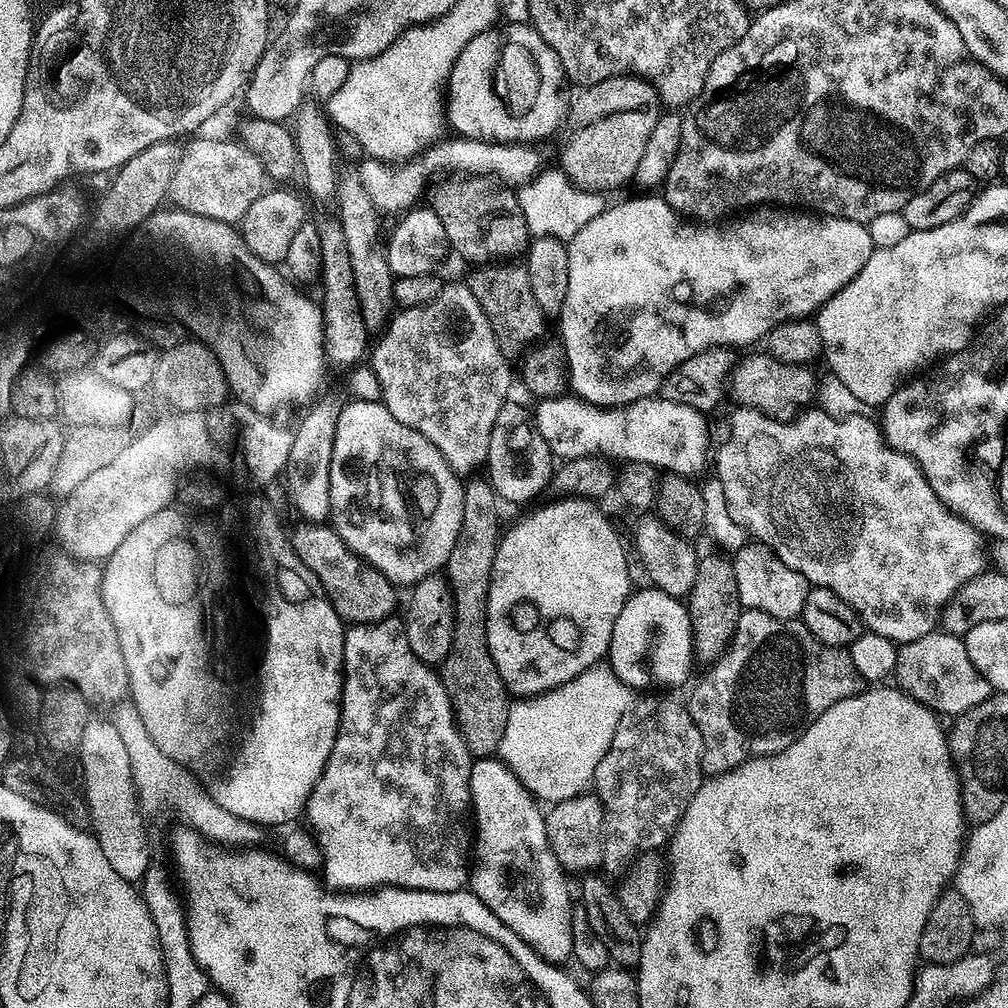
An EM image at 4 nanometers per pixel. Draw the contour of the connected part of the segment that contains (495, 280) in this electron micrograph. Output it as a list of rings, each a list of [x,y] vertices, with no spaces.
[[[488,262],[476,266],[466,277],[470,294],[478,298],[478,306],[482,306],[482,314],[486,314],[486,322],[490,322],[490,330],[494,330],[494,338],[500,349],[509,358],[521,355],[524,349],[535,343],[544,332],[546,317],[543,310],[534,302],[534,294],[530,290],[530,278],[527,267],[516,262]]]

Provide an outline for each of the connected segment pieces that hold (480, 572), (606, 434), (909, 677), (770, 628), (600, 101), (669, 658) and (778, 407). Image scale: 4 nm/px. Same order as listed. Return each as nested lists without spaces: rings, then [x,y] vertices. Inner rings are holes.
[[[480,478],[464,484],[462,530],[458,530],[458,542],[454,542],[454,550],[450,550],[446,565],[446,579],[454,598],[454,638],[450,654],[442,665],[442,679],[462,738],[476,758],[492,758],[499,753],[510,703],[509,690],[498,674],[498,666],[494,666],[494,658],[486,642],[490,574],[502,535],[500,508],[502,501],[487,479]]]
[[[559,394],[541,399],[536,404],[536,412],[534,408],[536,428],[542,434],[546,446],[550,446],[553,457],[561,461],[607,454],[617,461],[648,463],[657,470],[666,470],[668,474],[692,478],[695,472],[703,470],[704,459],[707,456],[709,459],[710,444],[708,448],[705,413],[690,406],[670,402],[657,394],[623,405],[618,408],[618,412],[599,412],[596,408],[587,408],[580,400],[583,399],[572,394]]]
[[[943,630],[923,635],[897,649],[894,680],[901,691],[942,716],[960,715],[986,701],[994,692],[986,678],[970,662],[963,639]]]
[[[753,608],[741,611],[738,618],[738,626],[732,635],[732,641],[726,645],[724,651],[715,660],[711,661],[709,668],[712,669],[693,686],[692,693],[689,694],[688,700],[686,699],[686,707],[690,718],[694,722],[694,726],[698,726],[698,730],[702,734],[702,742],[704,743],[702,768],[705,777],[708,778],[726,774],[730,770],[734,770],[747,763],[753,757],[773,756],[782,750],[786,750],[786,746],[790,746],[795,742],[822,713],[830,710],[830,706],[834,706],[846,698],[855,696],[862,688],[860,675],[858,674],[858,670],[854,670],[854,662],[847,650],[843,648],[831,648],[822,642],[818,642],[818,638],[814,638],[814,634],[810,634],[810,630],[799,619],[779,620],[770,614],[762,614]]]
[[[615,76],[604,82],[581,87],[576,97],[571,97],[570,107],[566,112],[568,137],[564,140],[564,165],[562,171],[570,181],[586,191],[608,194],[611,188],[618,188],[627,180],[631,181],[638,170],[646,141],[654,130],[662,111],[662,101],[656,88],[643,76]]]
[[[651,586],[643,587],[635,589],[629,595],[621,614],[618,614],[614,633],[611,635],[611,646],[608,648],[609,668],[623,685],[636,692],[680,686],[689,678],[692,662],[696,660],[692,620],[689,618],[687,605],[679,597],[668,595],[665,591]]]
[[[767,354],[761,356],[750,356],[746,360],[741,359],[739,364],[733,371],[732,381],[730,384],[730,396],[737,401],[737,405],[745,408],[753,408],[759,412],[764,412],[768,416],[779,417],[784,414],[787,408],[792,408],[795,404],[804,404],[800,406],[808,406],[808,404],[817,399],[818,396],[818,379],[812,373],[813,369],[803,364],[787,364],[781,360],[775,360],[774,357]]]

